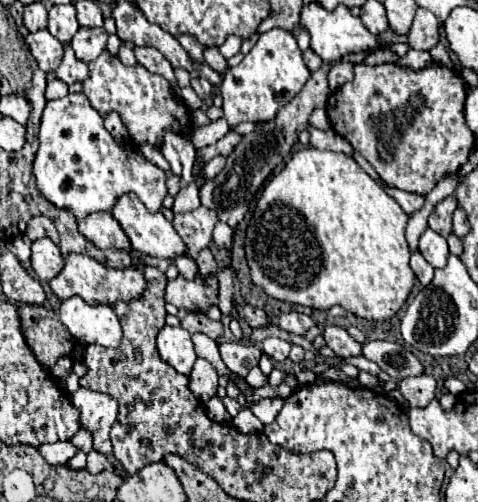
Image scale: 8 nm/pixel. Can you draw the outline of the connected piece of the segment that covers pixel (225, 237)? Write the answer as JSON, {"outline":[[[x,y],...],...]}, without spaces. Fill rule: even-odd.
{"outline":[[[217,222],[215,230],[213,230],[213,242],[221,248],[229,248],[231,242],[233,242],[233,230],[227,224]]]}

